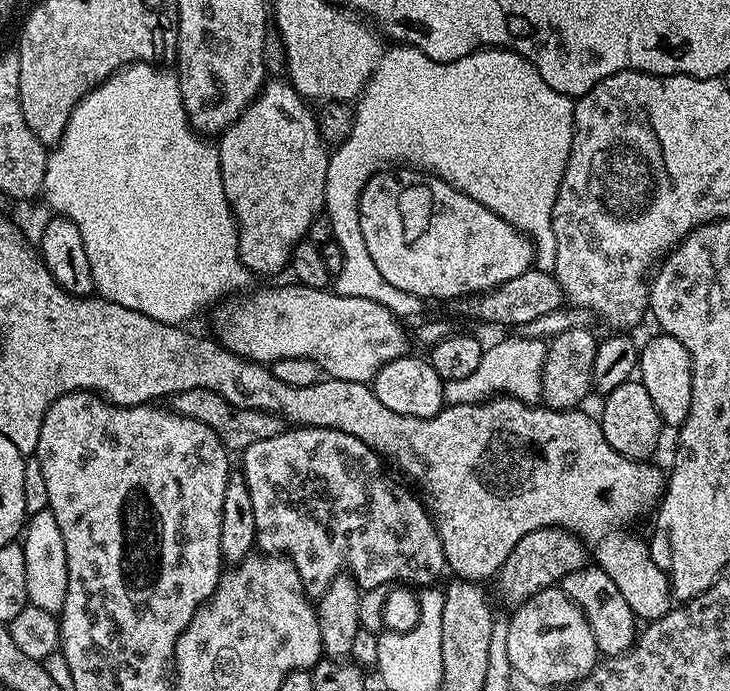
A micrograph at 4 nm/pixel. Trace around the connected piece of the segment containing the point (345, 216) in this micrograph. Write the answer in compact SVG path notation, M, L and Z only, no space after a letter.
M392 46L392 47L389 47L389 48L388 48L388 49L387 49L387 51L385 51L385 54L384 54L384 56L383 56L383 57L382 57L382 58L381 58L381 59L380 59L380 61L379 61L379 62L378 62L378 66L377 66L377 67L376 67L376 69L375 69L375 70L373 70L373 72L372 72L372 77L370 77L370 78L369 78L369 79L368 79L368 83L367 83L367 84L365 84L365 86L364 86L364 90L363 90L363 92L361 92L361 93L360 93L360 95L359 95L359 97L358 97L358 99L357 99L357 100L356 100L356 101L355 101L355 104L354 104L354 115L353 115L353 126L352 126L352 132L351 132L351 134L350 134L350 135L349 135L349 136L348 136L348 137L346 137L346 138L345 138L345 140L344 140L344 141L343 141L343 142L342 142L342 143L340 143L340 144L338 144L338 145L335 145L335 147L333 147L333 148L332 148L332 149L331 149L331 152L330 152L330 155L329 155L329 157L328 157L328 169L327 169L327 170L326 170L326 190L325 190L325 191L324 191L324 212L325 212L325 213L326 213L326 215L327 215L327 217L328 217L328 221L329 221L329 222L330 222L330 226L331 226L331 227L332 227L332 239L333 239L333 241L334 241L334 243L336 243L336 245L338 245L338 246L339 246L339 248L340 248L340 249L341 249L341 250L342 250L342 270L341 270L341 271L340 271L340 273L338 273L338 275L337 275L337 276L335 276L335 277L334 277L334 292L335 292L335 295L338 295L338 296L349 296L349 297L350 297L350 298L366 298L366 299L367 299L367 300L369 300L369 301L370 301L370 302L378 302L378 306L382 306L382 307L383 307L383 308L385 308L385 309L386 309L386 310L390 310L390 311L391 311L391 312L392 312L392 313L393 313L393 314L394 314L394 315L395 315L395 316L397 316L397 317L398 317L398 318L405 318L405 317L404 317L404 316L416 316L416 315L418 315L418 314L419 314L419 312L420 312L420 304L421 304L421 305L422 305L422 300L421 300L421 297L418 297L418 296L416 296L416 295L415 295L415 294L414 294L414 293L413 293L413 292L407 292L407 291L406 291L406 290L398 290L398 286L393 286L393 284L391 284L391 283L390 283L390 282L386 282L386 278L382 278L382 274L378 274L378 266L374 266L374 258L370 258L370 250L366 250L366 238L362 238L362 226L361 226L361 225L360 225L360 223L358 223L358 222L357 222L357 221L359 221L359 219L360 219L360 195L361 195L361 194L362 194L362 190L363 190L363 189L364 189L364 187L365 187L365 186L366 186L366 182L367 182L367 181L368 181L368 180L369 180L369 179L370 179L370 177L372 177L372 176L374 176L374 175L376 175L376 173L377 173L377 172L379 172L379 171L381 171L381 169L383 169L383 168L384 168L384 167L385 167L385 166L396 166L396 165L400 165L400 166L415 166L415 167L416 167L416 168L417 168L417 169L420 169L420 170L423 170L423 171L425 171L425 172L427 172L427 173L429 173L429 174L431 174L431 175L434 175L434 176L436 176L436 177L437 177L437 178L438 178L438 179L440 179L440 180L445 180L445 182L446 182L446 183L448 183L448 184L449 184L449 185L450 185L450 186L454 186L454 187L455 187L455 188L456 188L456 189L458 189L458 190L459 190L459 191L460 191L460 192L461 192L461 193L462 193L462 194L466 194L466 195L467 195L467 196L469 196L469 197L470 197L470 198L474 198L474 202L482 202L482 206L486 206L486 210L490 210L490 211L491 211L491 212L493 212L493 213L494 213L494 214L498 214L498 218L502 218L502 219L503 219L503 220L505 220L505 221L506 221L506 222L510 222L510 226L514 226L514 227L515 227L515 228L516 228L516 230L517 230L517 231L518 231L518 232L520 232L520 233L521 233L521 234L523 234L523 235L524 235L524 236L527 236L527 237L528 237L528 239L529 239L529 240L531 240L531 241L532 241L532 247L533 247L533 249L534 249L534 268L535 268L535 269L536 269L536 270L538 270L538 271L544 271L544 272L548 272L548 273L554 273L554 258L555 258L555 257L556 257L556 255L557 255L557 254L558 254L558 242L554 242L554 222L553 222L553 221L552 221L552 215L553 215L553 214L554 214L554 202L555 202L555 201L556 201L556 199L557 199L557 198L558 198L558 186L559 186L559 185L560 185L560 183L561 183L561 182L562 182L562 174L563 174L563 173L564 173L564 171L565 171L565 170L566 170L566 162L567 162L567 161L568 161L568 159L569 159L569 158L570 158L570 150L571 150L571 149L572 149L572 110L573 110L573 107L574 107L574 104L573 104L573 101L572 101L572 100L571 100L571 99L569 99L569 97L566 97L566 96L563 96L563 95L562 95L562 94L558 94L558 90L554 90L554 86L546 86L546 82L545 82L545 81L544 81L544 79L543 79L543 78L542 78L542 74L541 74L541 73L540 73L540 71L539 71L539 70L537 70L537 69L536 69L536 67L534 67L534 66L533 66L533 65L532 65L532 64L531 64L531 62L530 62L530 61L528 61L528 60L527 60L527 59L526 59L526 58L522 58L522 57L521 57L521 56L520 56L520 55L518 55L518 54L517 54L517 53L516 53L516 52L509 52L509 51L508 51L508 49L507 49L507 48L485 48L485 47L483 47L483 48L481 48L481 49L480 49L480 51L478 51L478 52L471 52L471 54L469 54L469 55L468 55L468 56L463 56L463 57L462 57L462 58L458 58L458 59L457 59L457 60L455 60L455 61L454 61L454 62L438 62L438 61L437 61L437 60L435 60L435 59L434 59L434 58L430 58L430 57L429 57L429 56L427 56L427 55L426 55L426 54L422 54L422 53L421 53L421 52L419 52L419 50L418 50L418 49L416 49L416 48L410 48L410 47L407 47L407 46Z

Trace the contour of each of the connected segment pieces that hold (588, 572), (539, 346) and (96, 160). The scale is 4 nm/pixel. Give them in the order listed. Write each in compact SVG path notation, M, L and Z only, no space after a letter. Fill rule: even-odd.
M585 566L574 570L574 574L562 578L558 587L579 606L582 614L588 619L588 625L594 634L597 653L605 657L619 656L621 652L628 651L636 643L638 617L630 610L626 598L618 594L618 586L614 586L610 574L595 566Z
M513 338L488 344L482 354L482 362L466 378L444 381L444 403L483 404L497 396L511 396L533 406L541 403L543 364L546 362L548 345L543 340Z
M152 62L129 64L103 80L97 88L93 88L79 100L66 122L66 130L60 138L60 143L51 149L42 196L43 199L48 199L53 213L74 221L78 226L78 234L82 234L82 242L86 246L86 258L90 258L90 270L96 283L95 291L103 299L118 306L126 306L126 310L138 310L138 314L146 314L146 318L154 318L163 324L184 326L191 316L198 315L207 304L219 305L235 288L247 289L250 273L240 261L238 251L240 232L236 228L236 218L232 214L232 207L228 205L226 190L222 186L220 153L217 145L207 144L204 141L207 139L188 123L177 73L167 72L164 68L155 68L156 66Z

